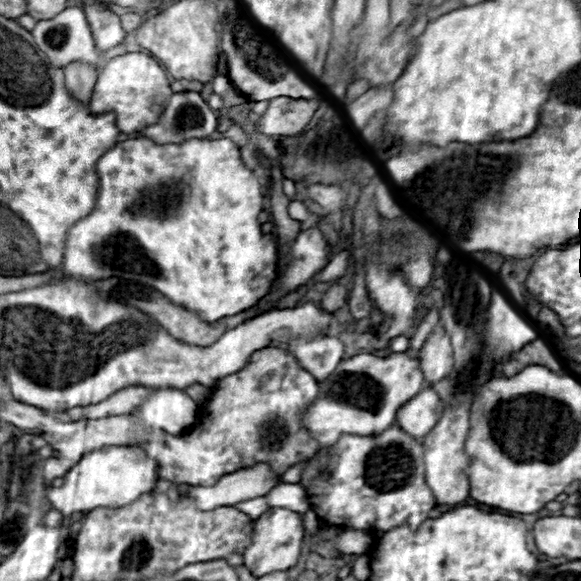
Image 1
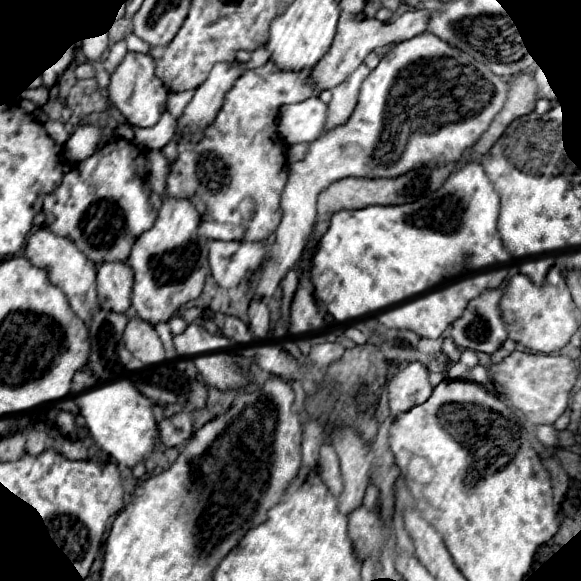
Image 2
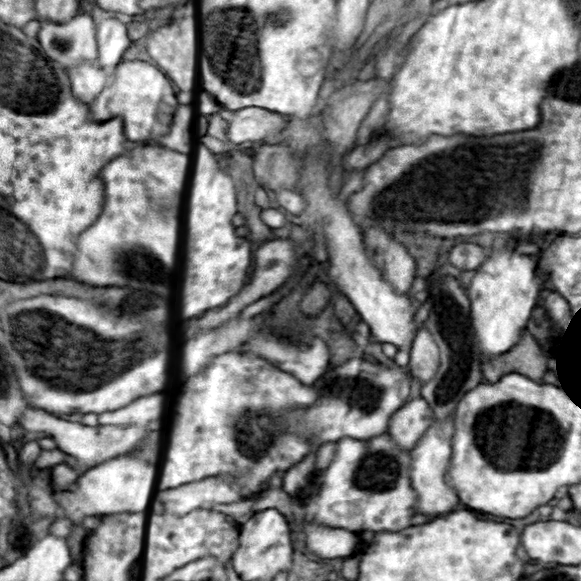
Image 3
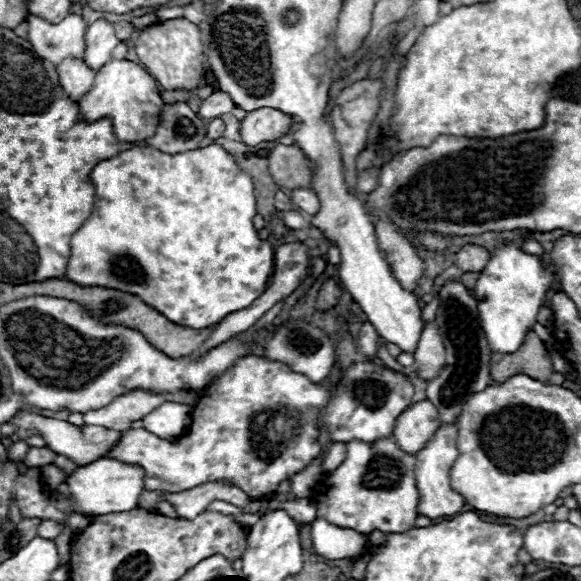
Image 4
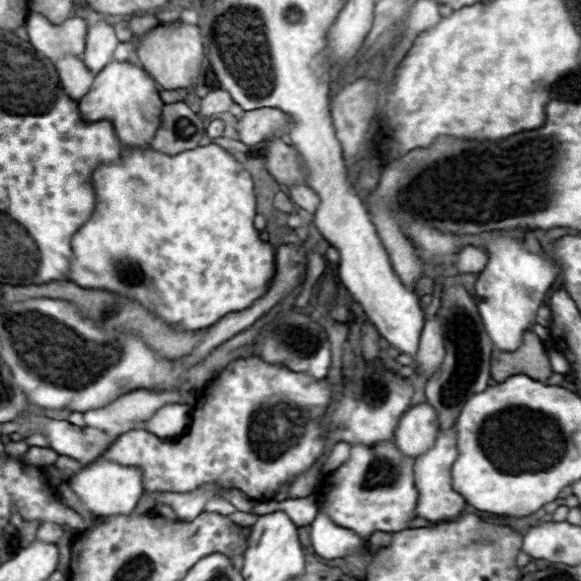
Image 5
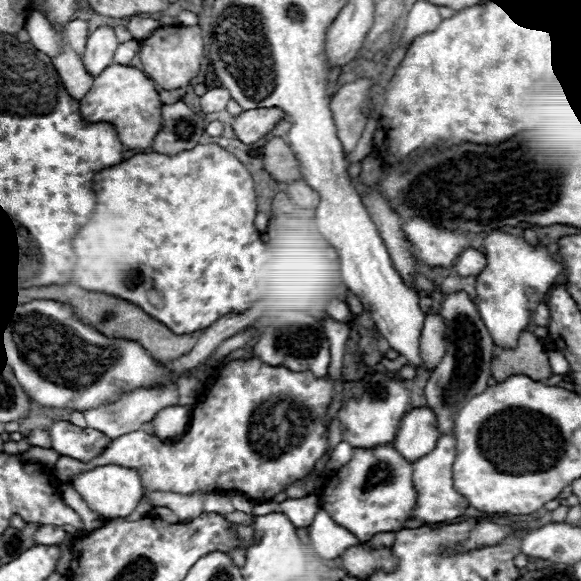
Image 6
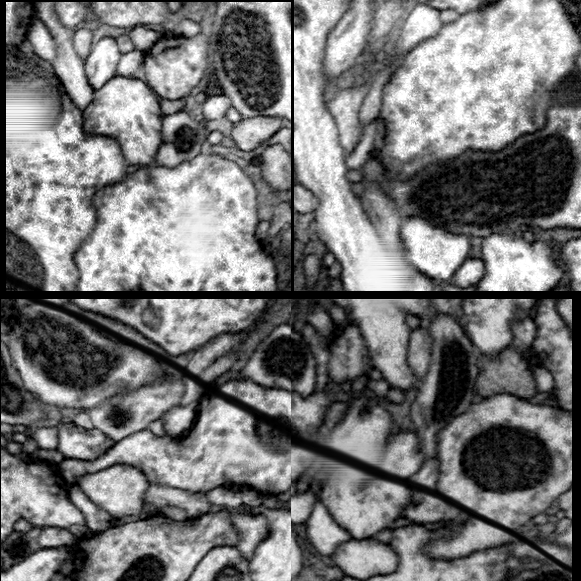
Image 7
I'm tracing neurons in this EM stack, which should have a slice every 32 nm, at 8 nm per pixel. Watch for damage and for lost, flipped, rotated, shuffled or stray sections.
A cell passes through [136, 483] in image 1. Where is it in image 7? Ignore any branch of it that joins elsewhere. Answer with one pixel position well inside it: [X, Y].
[119, 490]

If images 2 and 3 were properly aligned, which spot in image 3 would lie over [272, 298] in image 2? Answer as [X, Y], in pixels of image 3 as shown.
[289, 306]

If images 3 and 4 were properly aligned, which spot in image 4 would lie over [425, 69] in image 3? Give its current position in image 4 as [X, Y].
[432, 70]

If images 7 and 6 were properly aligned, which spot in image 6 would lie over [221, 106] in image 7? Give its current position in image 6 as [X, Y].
[219, 97]

